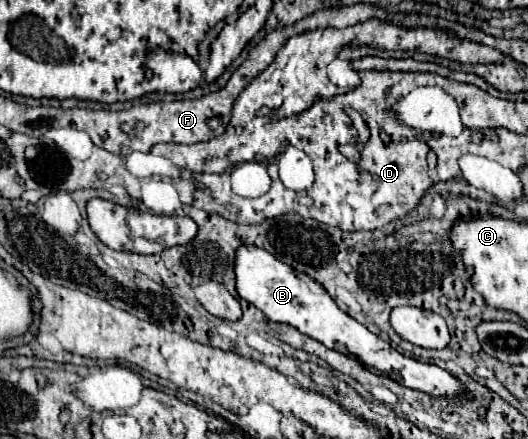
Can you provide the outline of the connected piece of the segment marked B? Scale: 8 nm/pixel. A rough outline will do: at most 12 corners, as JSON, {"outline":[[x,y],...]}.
{"outline":[[238,246],[236,292],[370,372],[432,396],[466,396],[434,364],[402,356],[316,280]]}

